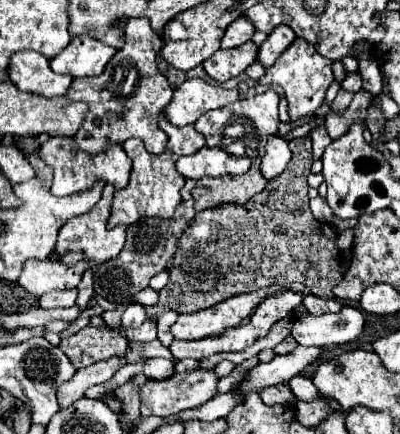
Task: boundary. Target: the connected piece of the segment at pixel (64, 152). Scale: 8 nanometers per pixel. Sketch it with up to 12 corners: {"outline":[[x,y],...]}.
{"outline":[[51,137],[39,157],[53,167],[51,193],[95,183],[127,187],[131,159],[121,145],[91,155]]}

